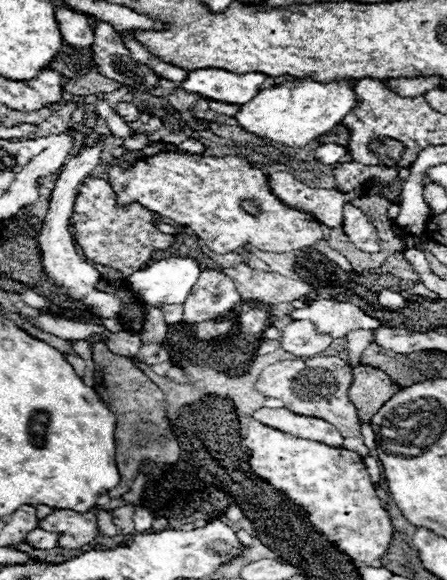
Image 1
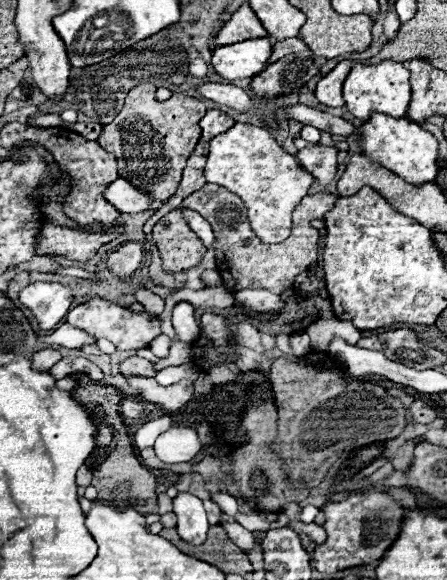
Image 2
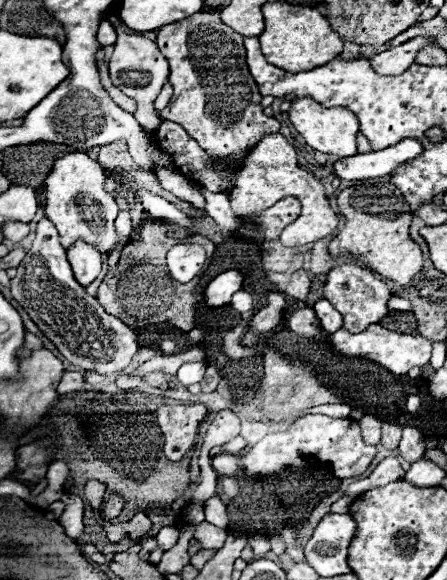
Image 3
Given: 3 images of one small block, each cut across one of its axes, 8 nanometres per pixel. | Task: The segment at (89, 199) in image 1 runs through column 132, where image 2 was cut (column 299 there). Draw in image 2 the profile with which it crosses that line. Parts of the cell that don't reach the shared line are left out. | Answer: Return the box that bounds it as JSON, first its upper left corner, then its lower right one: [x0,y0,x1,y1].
[192,184,338,294]

